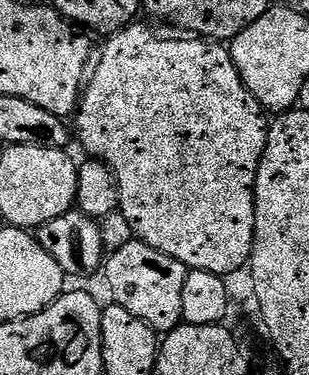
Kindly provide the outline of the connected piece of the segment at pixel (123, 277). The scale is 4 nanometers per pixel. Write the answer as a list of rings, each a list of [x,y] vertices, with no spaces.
[[[140,241],[123,245],[123,249],[112,252],[103,264],[103,276],[113,294],[112,302],[139,317],[139,321],[147,321],[147,325],[158,333],[173,331],[183,322],[183,281],[186,274],[184,263]]]

